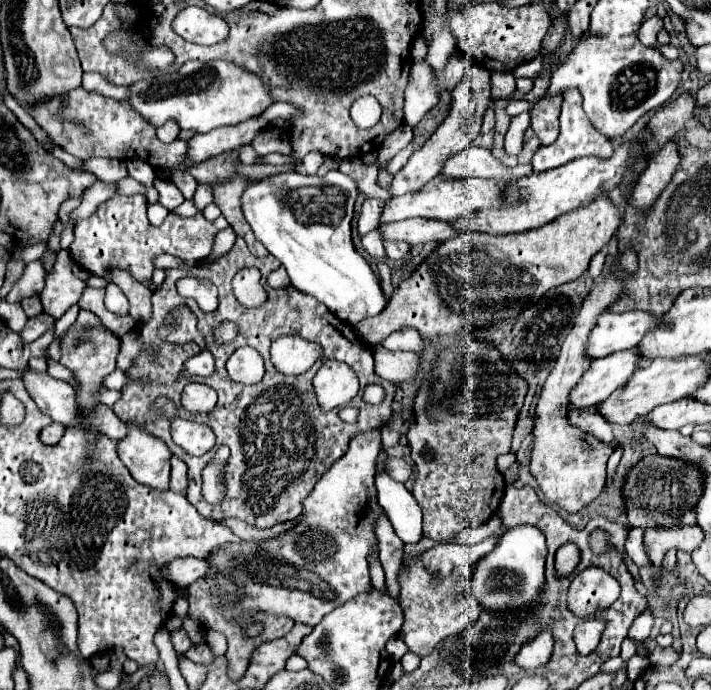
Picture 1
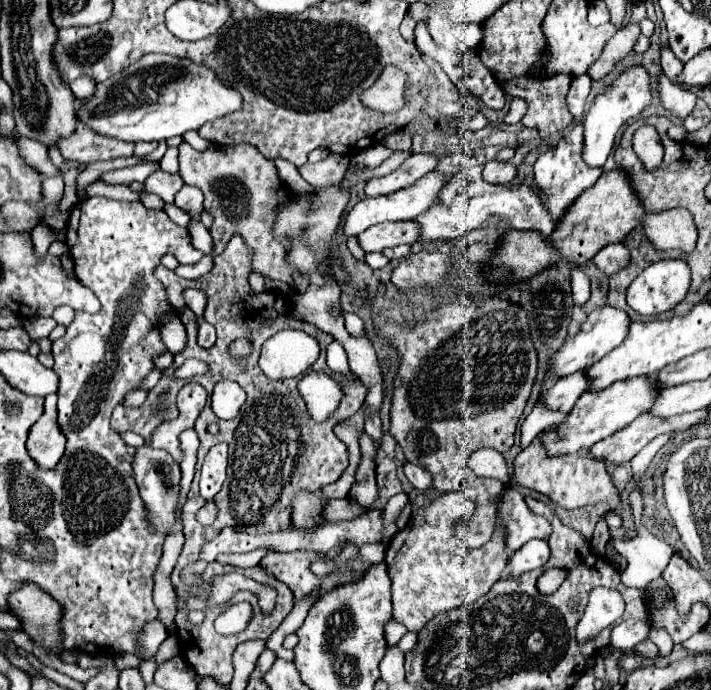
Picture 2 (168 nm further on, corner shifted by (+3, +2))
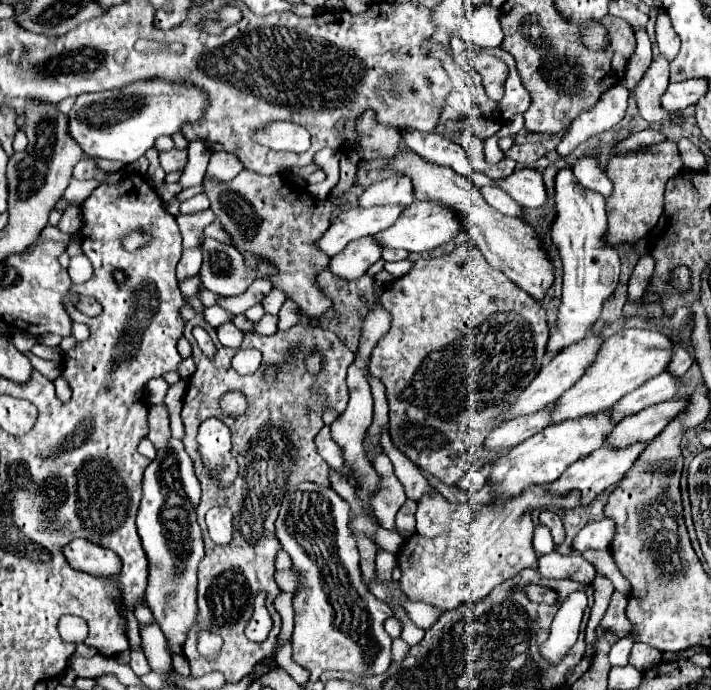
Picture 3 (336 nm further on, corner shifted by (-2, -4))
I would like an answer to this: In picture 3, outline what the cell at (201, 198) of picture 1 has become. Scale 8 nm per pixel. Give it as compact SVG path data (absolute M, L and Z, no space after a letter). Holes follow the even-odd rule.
M206 238L202 244L202 286L222 296L238 296L256 280L256 274L244 266L242 254L230 244Z

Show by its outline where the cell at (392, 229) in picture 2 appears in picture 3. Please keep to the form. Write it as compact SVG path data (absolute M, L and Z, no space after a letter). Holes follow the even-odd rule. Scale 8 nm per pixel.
M364 236L350 242L340 254L330 260L330 270L346 280L360 278L368 266L378 262L382 256L382 244L374 236Z

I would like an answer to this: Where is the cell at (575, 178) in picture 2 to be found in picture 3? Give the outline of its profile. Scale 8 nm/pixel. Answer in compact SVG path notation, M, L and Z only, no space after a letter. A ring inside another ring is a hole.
M562 168L554 176L554 208L556 218L552 222L550 236L552 244L556 246L556 234L562 234L558 240L558 252L564 264L564 288L558 314L558 332L550 336L548 352L558 352L564 346L570 346L570 342L578 342L586 336L586 330L600 318L602 302L614 292L620 276L618 252L602 240L606 234L604 198L600 198L598 192L580 186L570 168Z

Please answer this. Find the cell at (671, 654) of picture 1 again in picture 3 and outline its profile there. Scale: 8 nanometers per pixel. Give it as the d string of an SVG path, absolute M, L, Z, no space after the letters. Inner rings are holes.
M638 642L638 644L632 648L628 662L630 662L634 668L646 672L646 670L650 670L654 664L658 664L660 658L662 658L662 652L660 652L660 650L650 648L650 646Z

